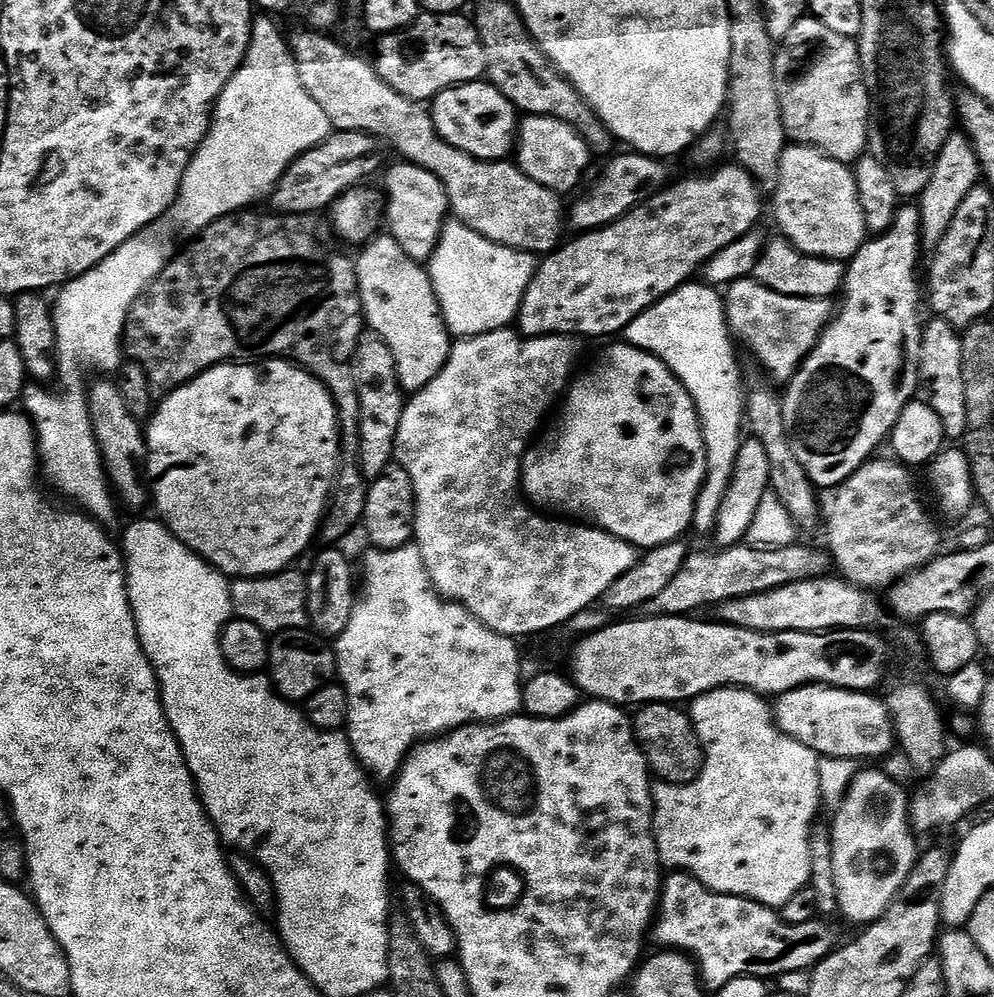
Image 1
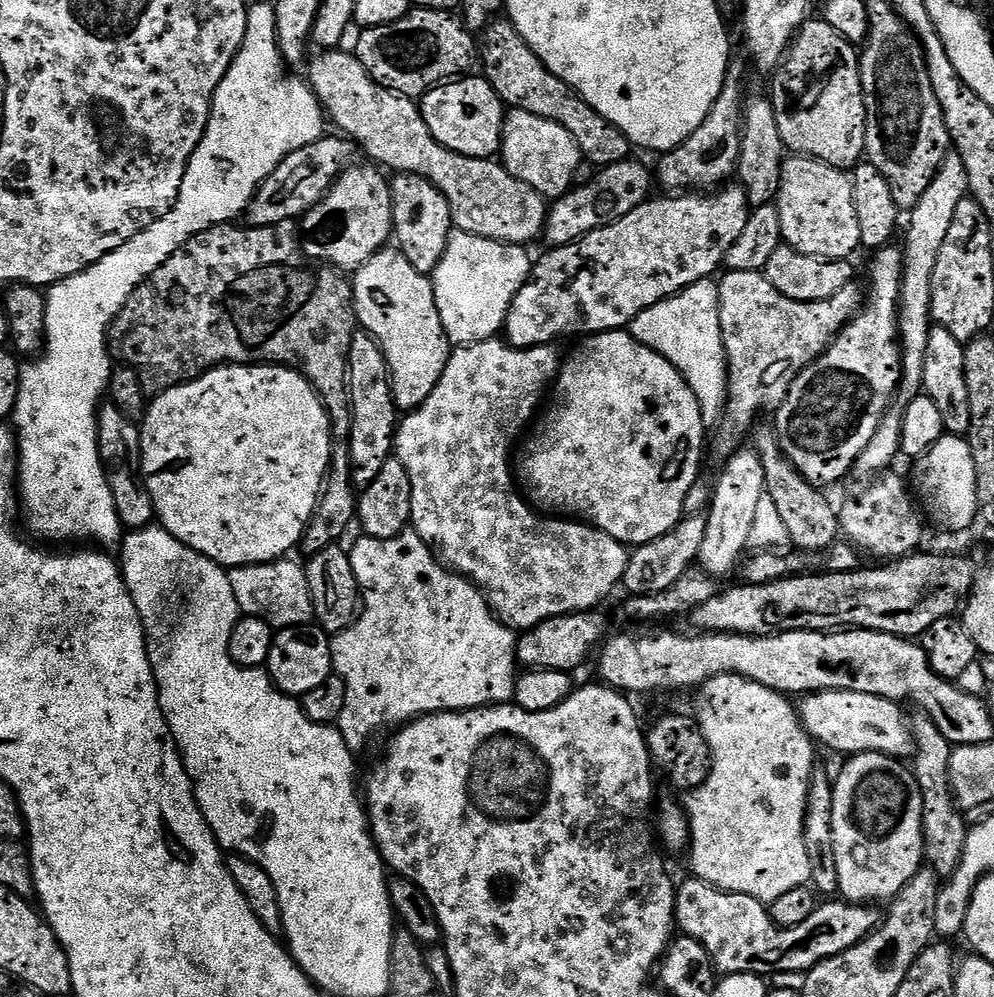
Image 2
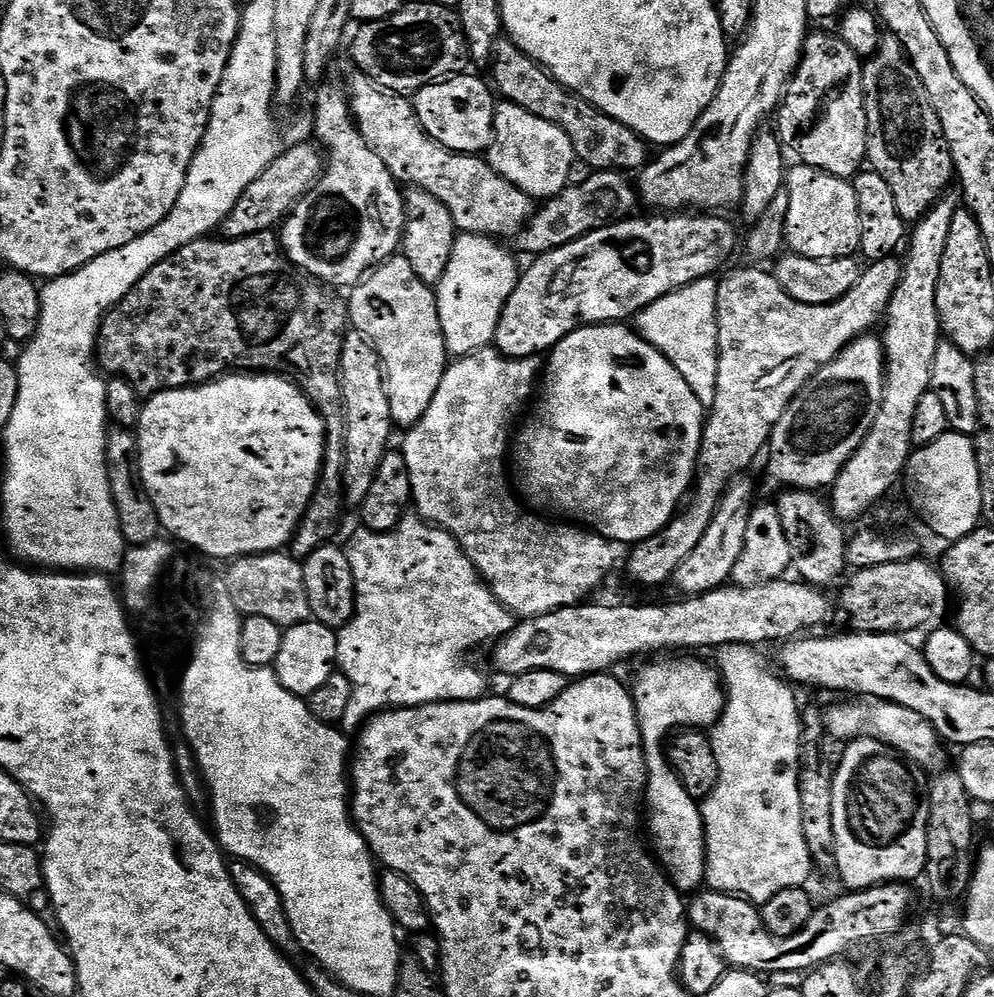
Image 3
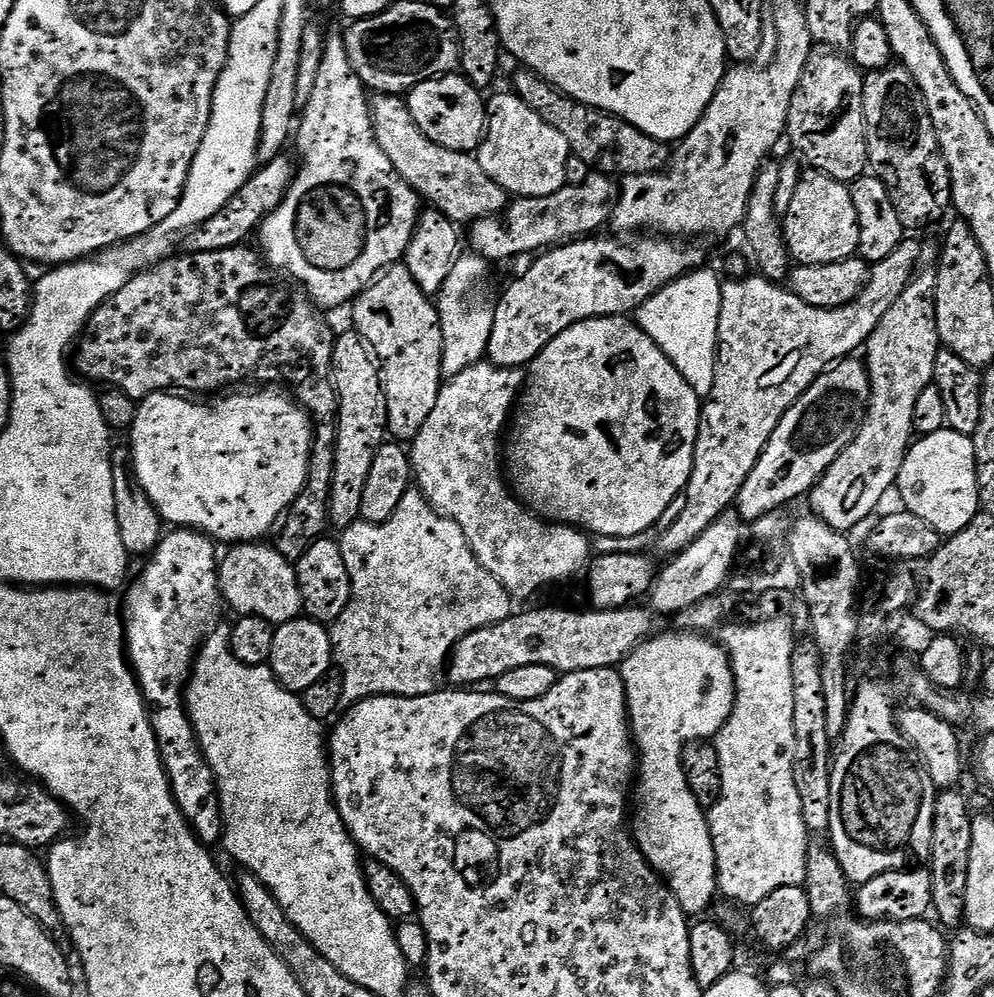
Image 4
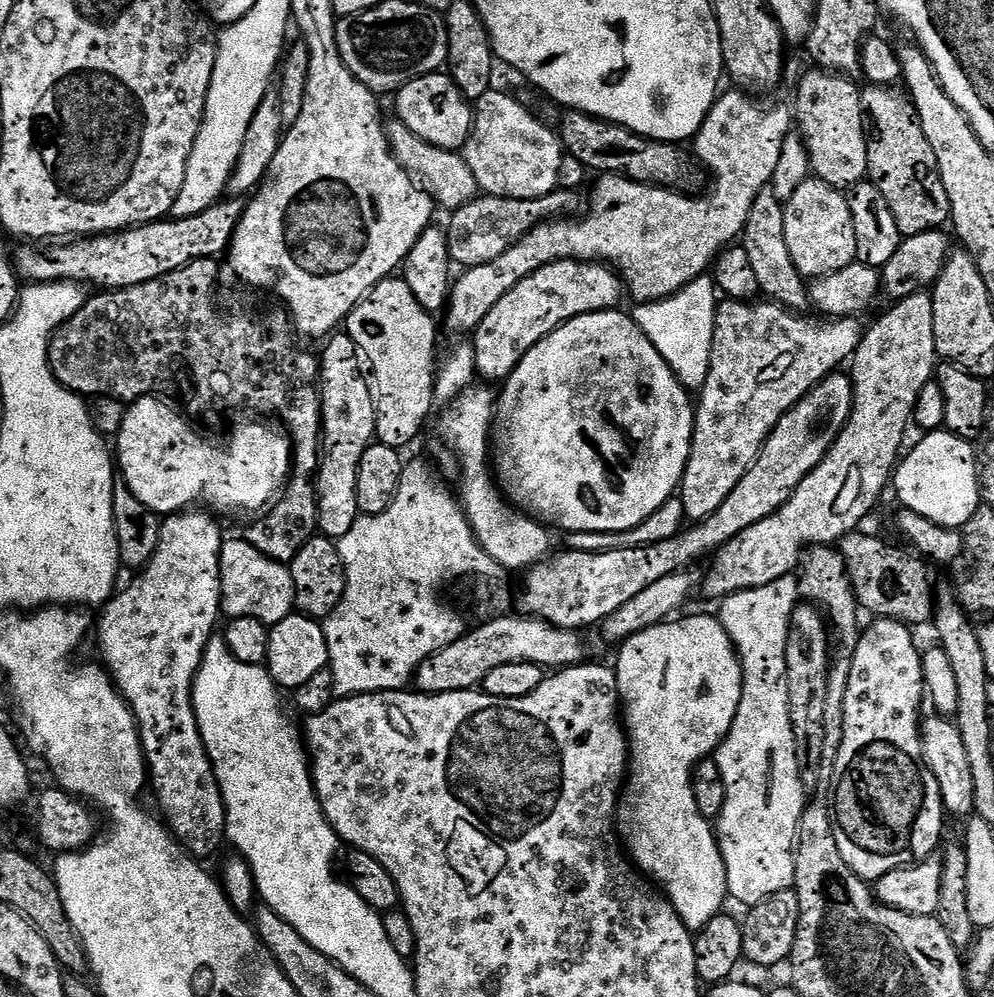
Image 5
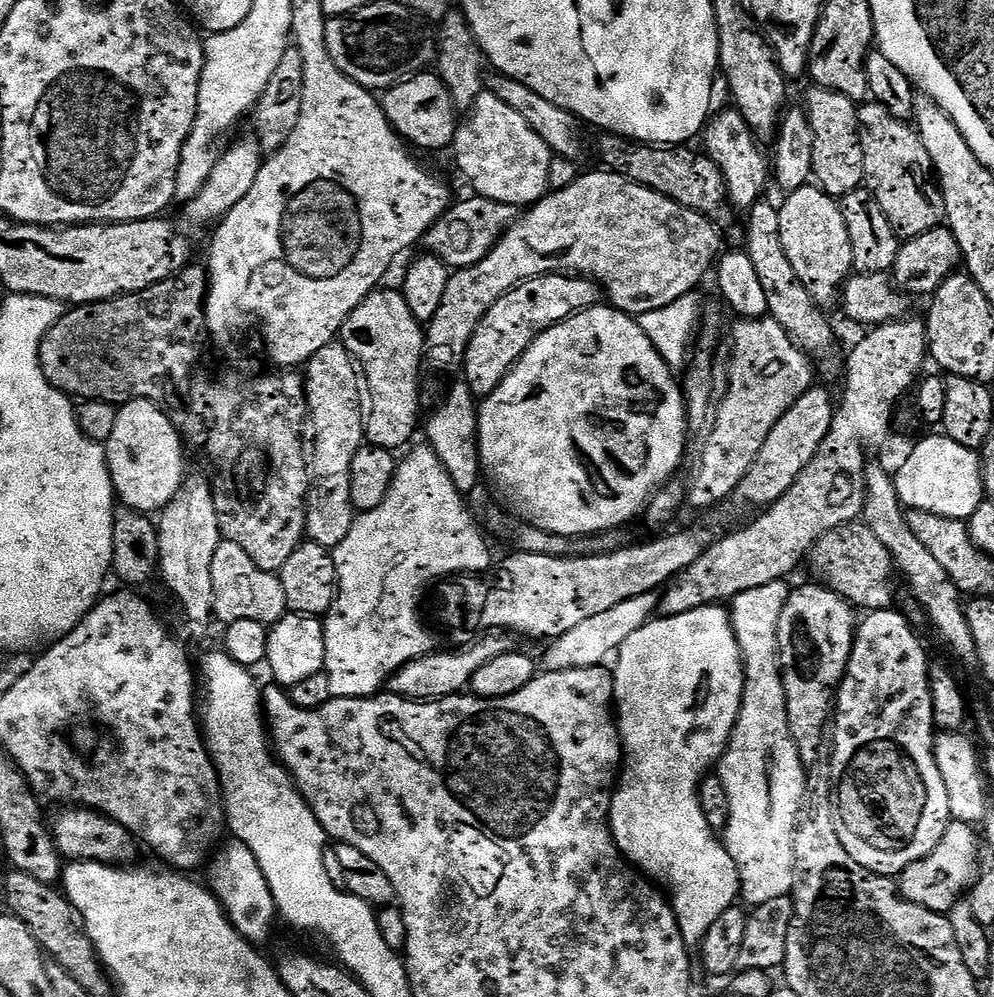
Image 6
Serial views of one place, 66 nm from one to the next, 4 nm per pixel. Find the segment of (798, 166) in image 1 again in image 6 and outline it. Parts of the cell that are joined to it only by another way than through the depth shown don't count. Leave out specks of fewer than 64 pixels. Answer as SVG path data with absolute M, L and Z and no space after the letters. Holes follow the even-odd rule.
M805 186L796 192L787 193L783 198L784 204L779 205L782 222L782 250L786 250L786 258L790 258L802 286L810 290L810 298L814 298L814 302L820 308L832 310L835 304L837 307L841 303L844 281L854 272L846 218L842 214L839 203L819 186Z

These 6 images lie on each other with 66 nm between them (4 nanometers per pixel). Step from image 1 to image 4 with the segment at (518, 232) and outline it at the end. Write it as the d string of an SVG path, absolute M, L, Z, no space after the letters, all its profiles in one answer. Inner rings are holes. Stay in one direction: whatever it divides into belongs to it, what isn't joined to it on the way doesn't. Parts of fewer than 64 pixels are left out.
M376 94L370 100L372 133L393 173L414 189L421 201L428 200L435 211L457 226L471 225L473 220L498 216L510 197L480 169L479 162L467 152L451 152L430 142L410 118L408 105L399 95Z

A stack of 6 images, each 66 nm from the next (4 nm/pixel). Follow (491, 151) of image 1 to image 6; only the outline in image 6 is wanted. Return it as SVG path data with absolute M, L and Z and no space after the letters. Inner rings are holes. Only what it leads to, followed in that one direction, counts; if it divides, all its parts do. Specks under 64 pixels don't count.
M425 70L410 76L400 84L395 84L393 88L387 89L382 96L382 107L396 133L409 145L417 144L420 148L444 148L455 141L458 127L456 107L439 75L431 71Z

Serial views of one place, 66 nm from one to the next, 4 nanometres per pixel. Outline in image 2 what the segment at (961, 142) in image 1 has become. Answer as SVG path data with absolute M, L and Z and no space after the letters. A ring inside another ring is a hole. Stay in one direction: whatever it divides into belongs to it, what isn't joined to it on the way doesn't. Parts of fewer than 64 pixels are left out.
M950 154L948 157L944 159L942 166L938 174L935 175L934 182L930 184L929 189L926 190L926 194L922 194L922 198L918 200L916 205L912 207L910 210L909 218L906 220L906 228L908 224L908 233L904 236L904 244L902 243L902 251L904 254L904 273L902 274L902 278L900 279L900 298L898 301L898 307L900 310L900 338L899 345L902 349L902 379L900 381L900 386L898 389L899 399L902 398L901 401L907 402L912 400L915 396L921 395L923 386L924 386L924 367L926 366L926 348L928 343L930 342L930 330L934 327L934 321L932 318L932 283L934 282L934 270L938 266L938 254L942 254L942 245L946 243L946 233L950 230L950 226L954 219L955 212L958 211L959 204L969 199L970 193L968 191L968 187L970 186L970 174L966 172L966 166L962 162L962 158L957 154Z

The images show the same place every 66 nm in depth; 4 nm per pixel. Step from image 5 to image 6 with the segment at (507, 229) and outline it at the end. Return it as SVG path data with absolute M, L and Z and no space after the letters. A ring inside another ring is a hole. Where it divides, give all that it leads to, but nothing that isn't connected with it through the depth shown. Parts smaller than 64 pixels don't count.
M475 194L469 197L469 200L464 200L461 204L453 203L422 237L423 247L428 247L425 249L431 255L437 256L452 270L469 268L482 262L482 258L490 254L492 247L503 238L504 231L513 224L518 215L515 204L494 202L490 198Z

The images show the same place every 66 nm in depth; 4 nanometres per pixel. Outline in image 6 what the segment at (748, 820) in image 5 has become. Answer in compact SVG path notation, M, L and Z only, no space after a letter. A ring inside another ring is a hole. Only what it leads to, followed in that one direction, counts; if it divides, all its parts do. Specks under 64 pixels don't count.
M787 579L766 582L766 586L745 590L730 601L732 629L740 647L740 659L744 661L744 697L740 703L736 728L728 739L728 749L718 761L718 775L730 798L730 818L722 833L722 843L730 858L734 858L734 866L740 875L740 896L748 906L789 895L794 882L794 838L796 819L804 793L806 765L800 760L794 738L790 738L776 633L778 618L782 618L782 606L790 591L788 583Z

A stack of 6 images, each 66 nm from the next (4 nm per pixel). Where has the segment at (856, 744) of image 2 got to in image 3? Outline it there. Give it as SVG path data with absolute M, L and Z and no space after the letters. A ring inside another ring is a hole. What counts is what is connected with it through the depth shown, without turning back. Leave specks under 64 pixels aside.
M887 700L856 703L860 704L836 704L826 712L824 726L831 739L833 736L836 740L851 742L863 735L875 737L913 765L921 764L924 768L932 769L937 767L935 764L940 760L942 741L934 726L926 722L922 714L914 714L914 710L906 710L906 706L890 704Z

